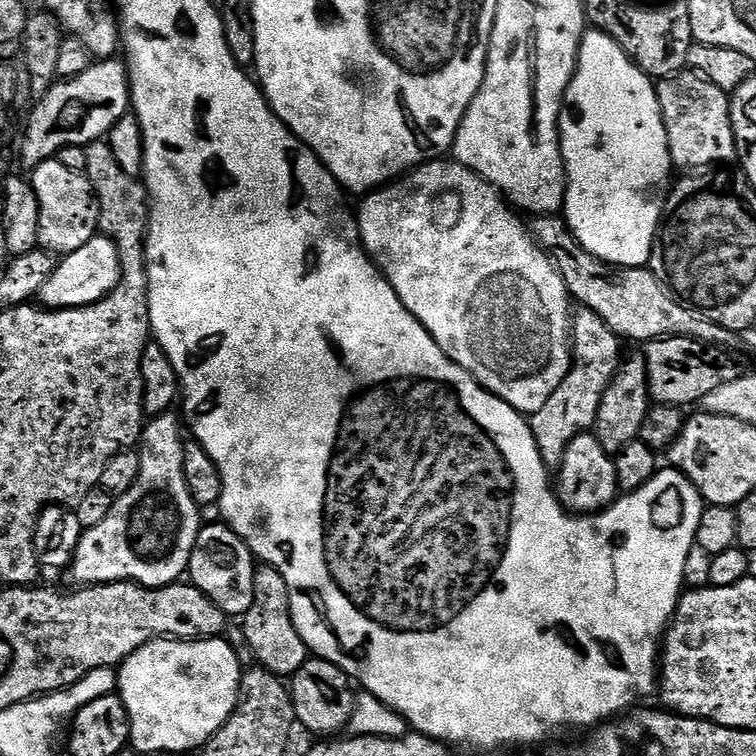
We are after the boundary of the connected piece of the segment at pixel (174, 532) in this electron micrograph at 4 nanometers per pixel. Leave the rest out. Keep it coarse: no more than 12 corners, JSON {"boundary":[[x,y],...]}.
{"boundary":[[154,416],[140,473],[86,528],[77,585],[164,588],[202,521],[181,417]]}

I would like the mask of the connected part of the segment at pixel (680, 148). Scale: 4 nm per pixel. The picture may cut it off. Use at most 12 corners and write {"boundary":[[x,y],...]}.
{"boundary":[[693,72],[657,83],[675,169],[736,155],[729,95]]}

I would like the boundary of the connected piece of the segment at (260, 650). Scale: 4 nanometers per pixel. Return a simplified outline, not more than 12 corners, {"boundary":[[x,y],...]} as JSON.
{"boundary":[[257,567],[242,627],[255,663],[290,678],[310,658],[286,578]]}

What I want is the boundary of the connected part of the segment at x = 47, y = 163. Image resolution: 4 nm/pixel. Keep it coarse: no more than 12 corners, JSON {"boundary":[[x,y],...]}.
{"boundary":[[59,158],[31,169],[39,247],[67,254],[98,235],[85,173]]}

